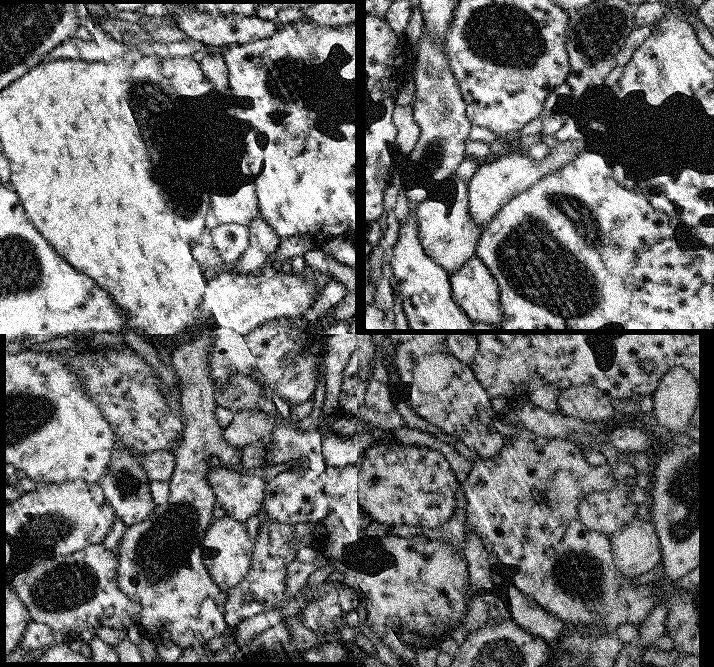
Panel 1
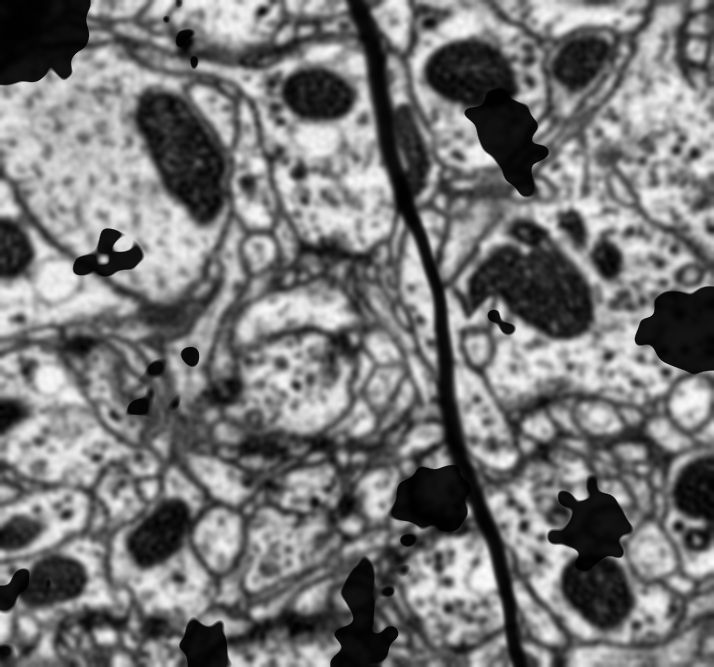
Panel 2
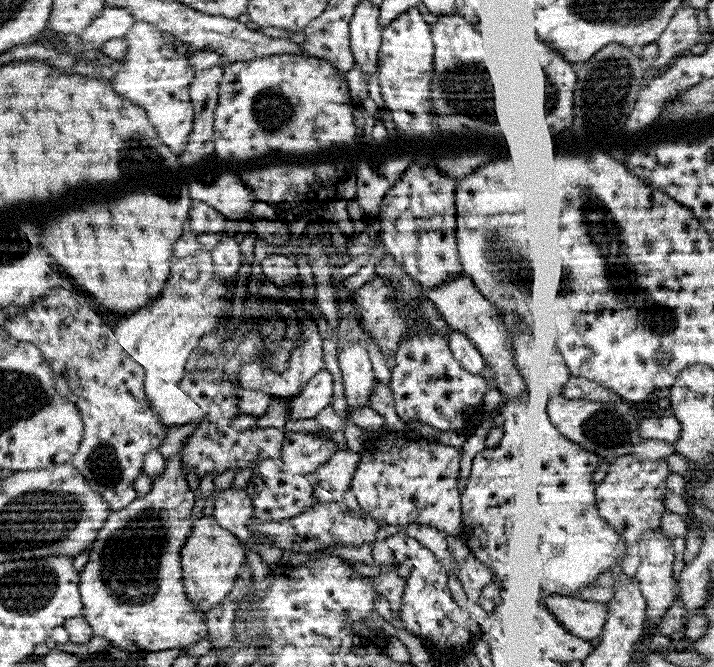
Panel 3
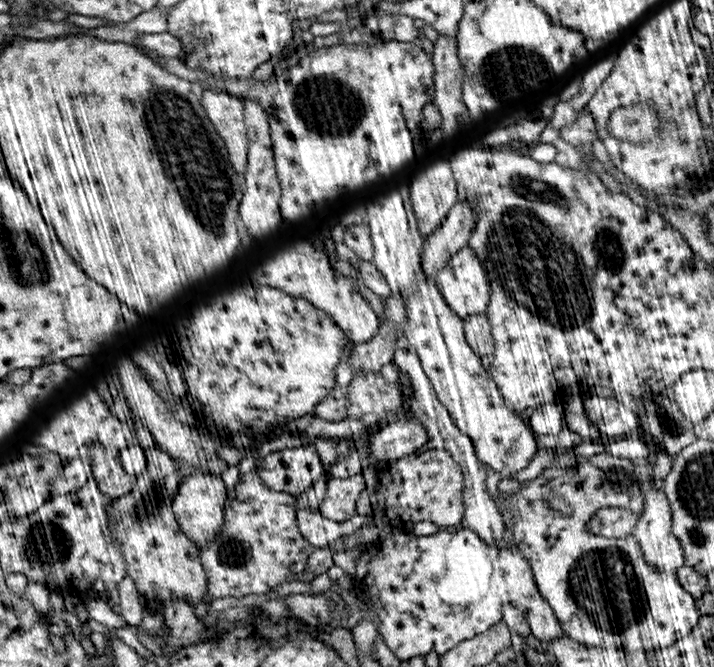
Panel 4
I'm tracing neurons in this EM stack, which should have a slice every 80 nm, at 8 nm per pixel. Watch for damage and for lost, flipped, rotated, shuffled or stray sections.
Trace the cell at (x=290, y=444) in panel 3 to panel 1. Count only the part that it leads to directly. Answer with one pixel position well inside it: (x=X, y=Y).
(x=337, y=451)

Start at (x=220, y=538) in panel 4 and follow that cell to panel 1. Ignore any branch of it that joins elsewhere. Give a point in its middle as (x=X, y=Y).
(x=262, y=587)

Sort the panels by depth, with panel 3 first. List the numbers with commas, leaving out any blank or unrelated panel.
3, 1, 2, 4

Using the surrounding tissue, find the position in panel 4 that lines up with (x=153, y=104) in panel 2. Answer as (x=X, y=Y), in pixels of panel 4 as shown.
(x=159, y=110)

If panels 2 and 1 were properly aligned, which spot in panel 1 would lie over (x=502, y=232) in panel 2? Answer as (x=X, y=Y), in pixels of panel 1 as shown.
(x=528, y=194)

